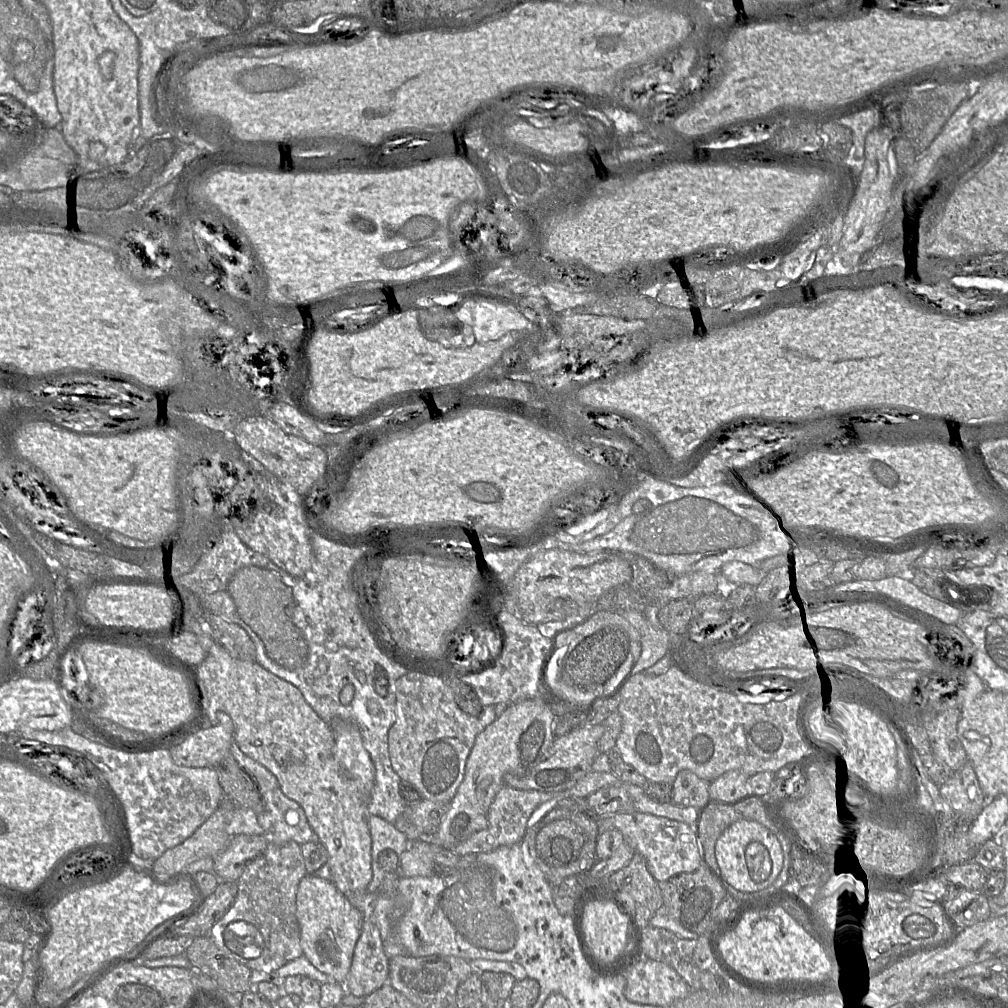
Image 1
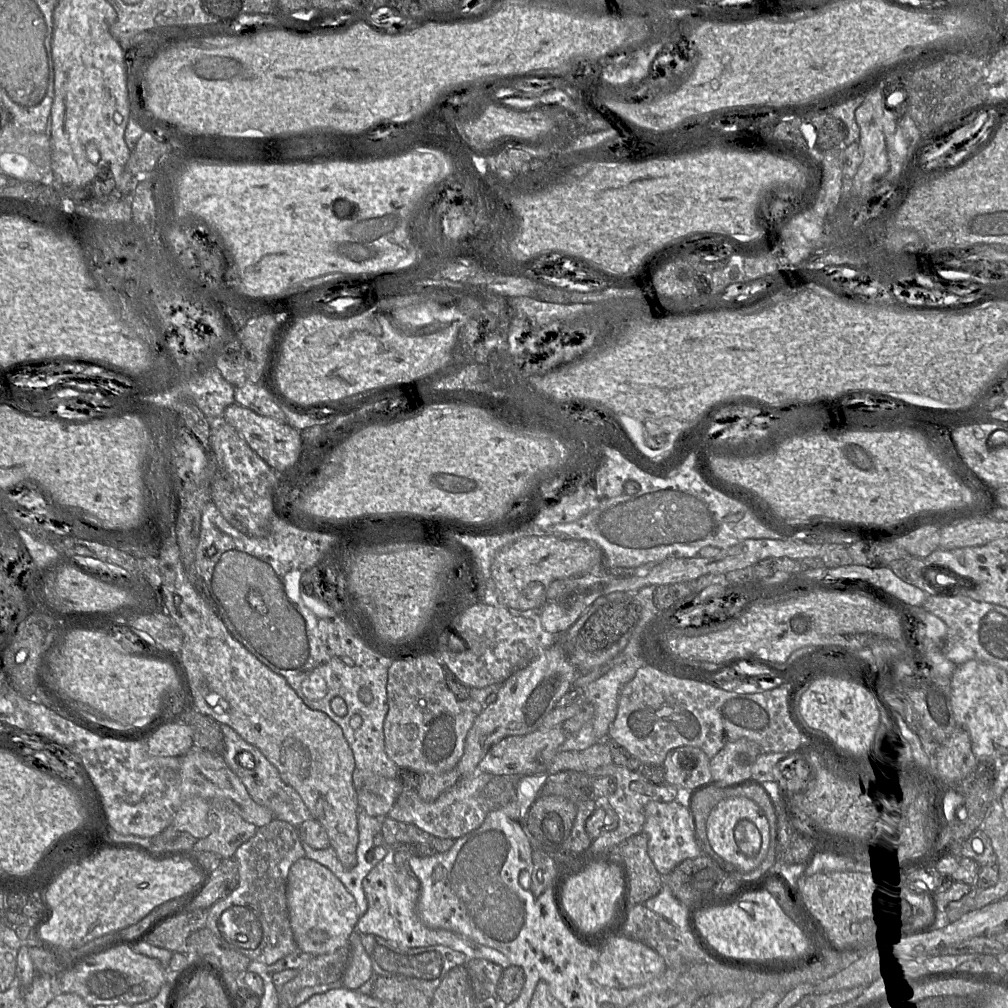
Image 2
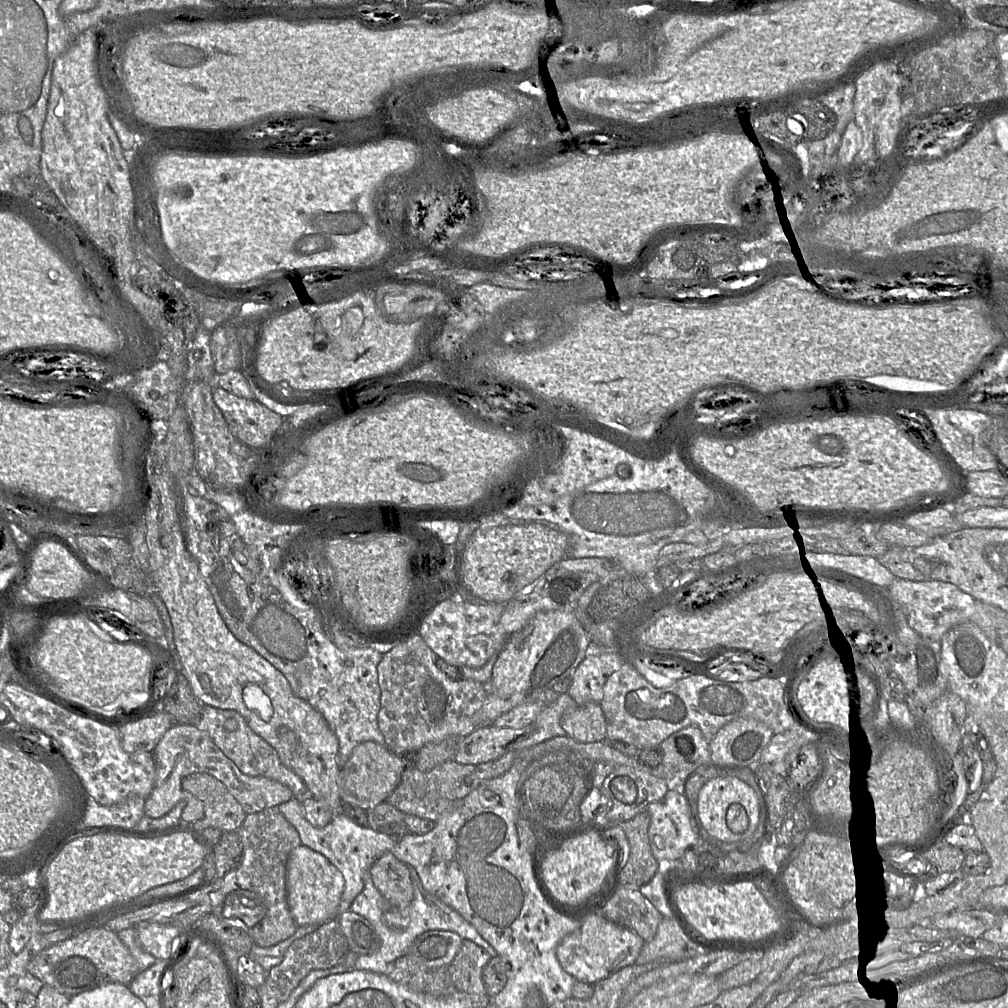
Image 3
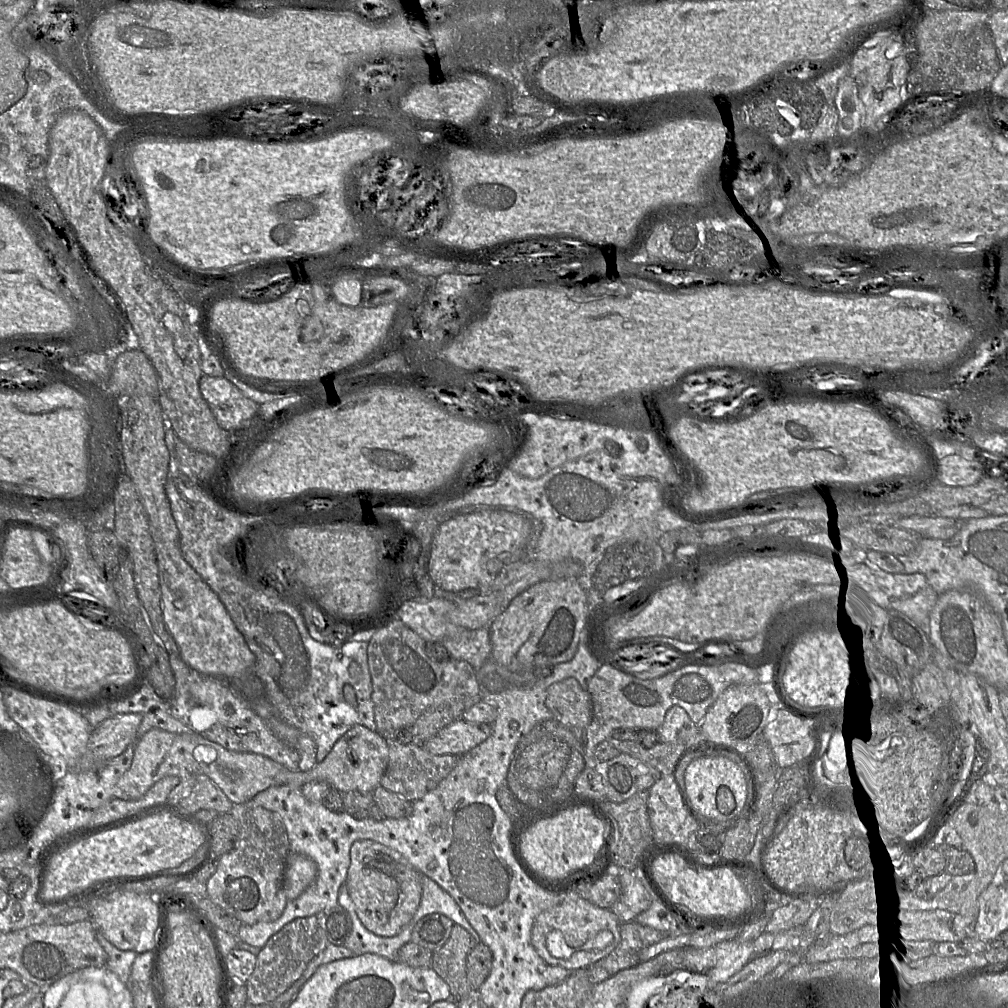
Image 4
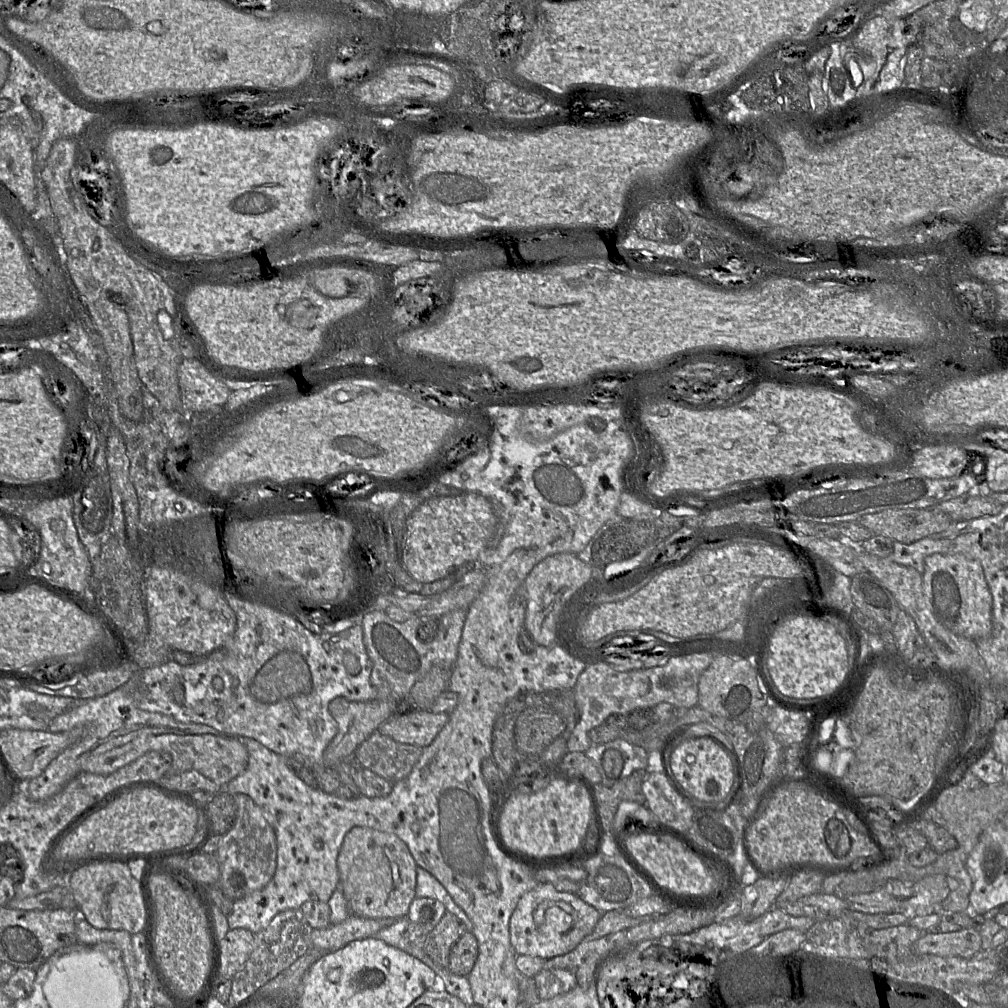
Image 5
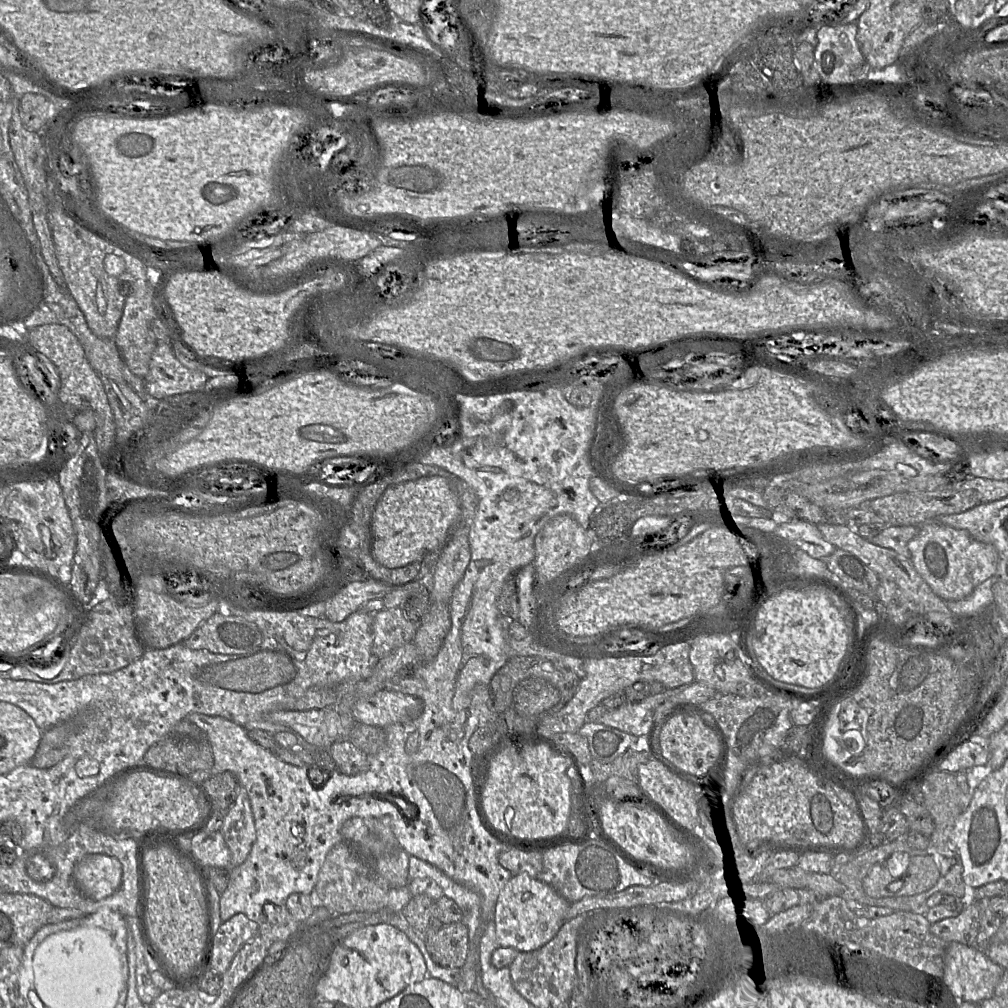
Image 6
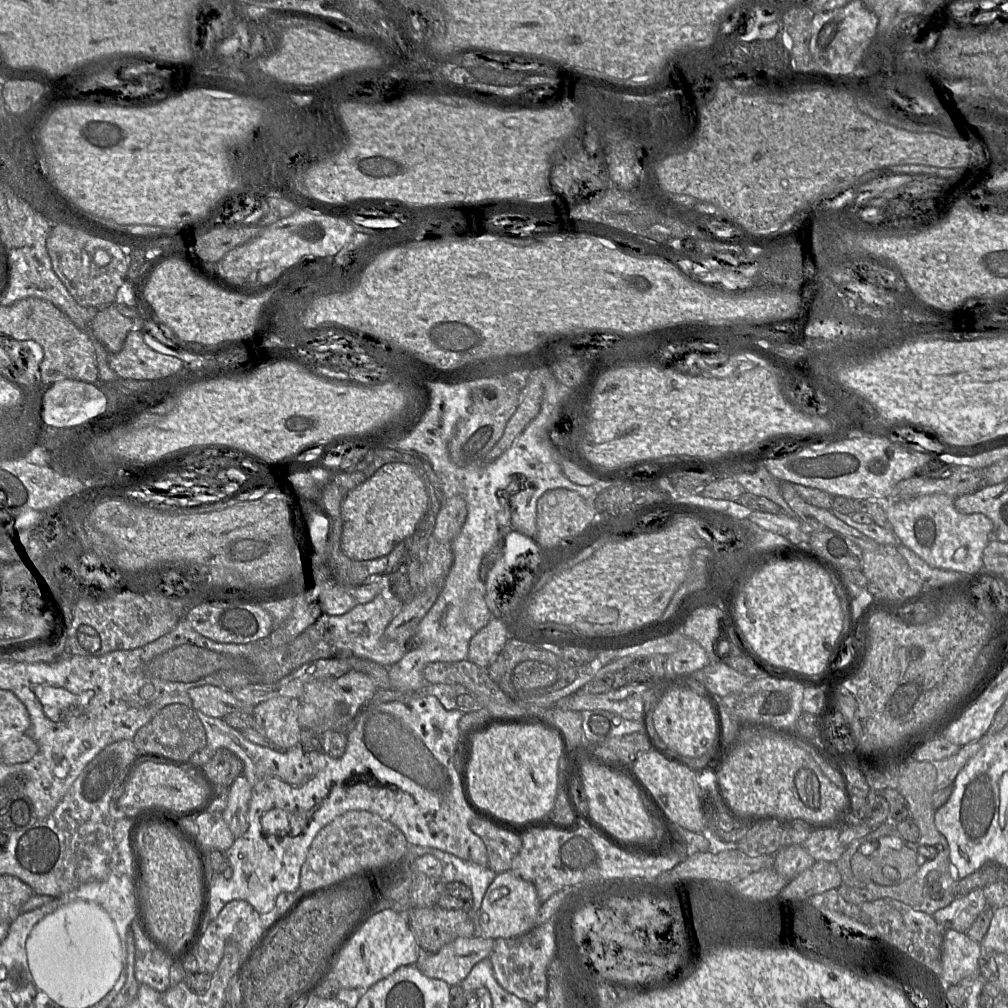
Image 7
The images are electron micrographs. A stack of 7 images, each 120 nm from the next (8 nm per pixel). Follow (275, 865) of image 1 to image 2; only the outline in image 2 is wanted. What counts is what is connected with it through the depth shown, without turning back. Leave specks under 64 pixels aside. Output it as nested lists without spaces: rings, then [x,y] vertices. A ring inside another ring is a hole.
[[[276,819],[258,828],[255,835],[237,849],[234,858],[239,866],[238,884],[208,908],[207,927],[224,947],[267,966],[298,947],[288,913],[287,881],[291,866],[303,857],[306,854],[298,829]]]

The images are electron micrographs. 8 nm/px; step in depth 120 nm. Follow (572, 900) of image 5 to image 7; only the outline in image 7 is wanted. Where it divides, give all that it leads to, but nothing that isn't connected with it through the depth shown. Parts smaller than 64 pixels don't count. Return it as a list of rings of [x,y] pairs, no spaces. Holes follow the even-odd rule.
[[[512,871],[497,873],[483,897],[474,935],[495,940],[526,934],[537,924],[539,907],[540,901],[532,883],[523,880]]]

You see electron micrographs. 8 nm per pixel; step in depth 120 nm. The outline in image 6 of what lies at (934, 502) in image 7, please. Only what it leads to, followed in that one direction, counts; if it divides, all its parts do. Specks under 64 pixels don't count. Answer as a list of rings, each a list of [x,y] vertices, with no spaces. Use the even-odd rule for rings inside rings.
[[[927,522],[908,543],[910,561],[932,591],[944,601],[968,597],[980,584],[996,574],[999,556],[996,548],[974,539],[966,530],[940,522]]]

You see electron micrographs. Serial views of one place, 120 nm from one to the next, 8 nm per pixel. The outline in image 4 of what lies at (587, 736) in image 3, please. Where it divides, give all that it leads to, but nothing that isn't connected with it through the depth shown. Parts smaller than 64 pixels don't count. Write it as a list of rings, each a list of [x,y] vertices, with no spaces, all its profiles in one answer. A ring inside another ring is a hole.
[[[574,678],[554,682],[546,688],[546,705],[553,718],[569,728],[585,729],[592,720],[592,701]]]

